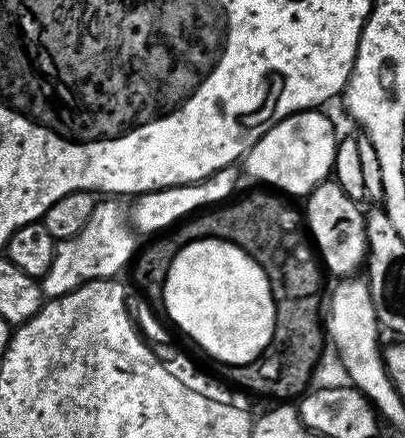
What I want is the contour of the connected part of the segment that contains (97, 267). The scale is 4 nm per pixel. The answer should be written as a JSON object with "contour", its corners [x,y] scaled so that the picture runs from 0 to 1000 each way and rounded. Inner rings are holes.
{"contour":[[[235,495],[188,532],[175,546],[141,548],[128,587],[128,605],[119,605],[119,623],[104,630],[106,676],[128,683],[151,683],[156,674],[170,674],[205,646],[222,646],[232,637],[277,637],[294,626],[301,607],[319,603],[326,591],[321,564],[311,555],[291,555],[291,525],[301,509],[291,500],[249,500]]]}

